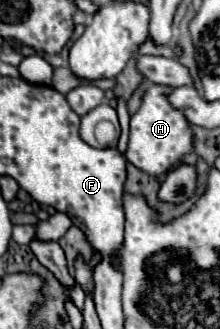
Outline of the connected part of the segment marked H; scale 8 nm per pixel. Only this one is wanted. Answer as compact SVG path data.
M152 84L142 96L138 112L130 118L130 140L124 158L126 162L150 176L164 176L172 164L176 164L182 156L194 150L192 124L188 122L184 112L176 110L168 100L172 90L172 86Z

